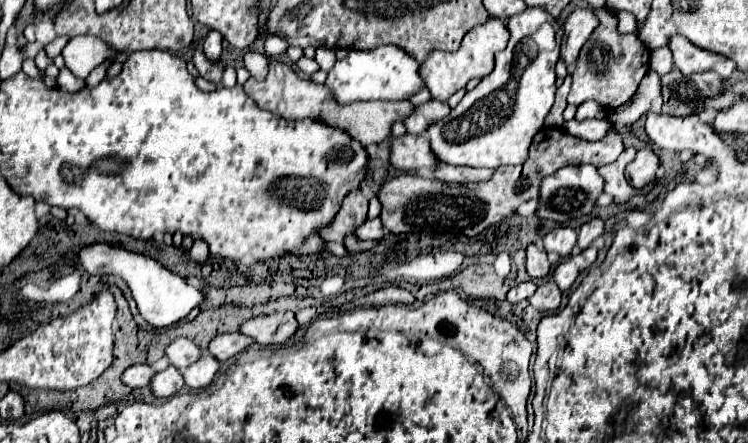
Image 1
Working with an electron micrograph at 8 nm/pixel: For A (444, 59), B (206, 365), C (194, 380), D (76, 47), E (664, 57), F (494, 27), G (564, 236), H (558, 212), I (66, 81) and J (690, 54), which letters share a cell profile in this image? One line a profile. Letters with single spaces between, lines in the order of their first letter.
A F
B C
D
E
G
H
I
J

